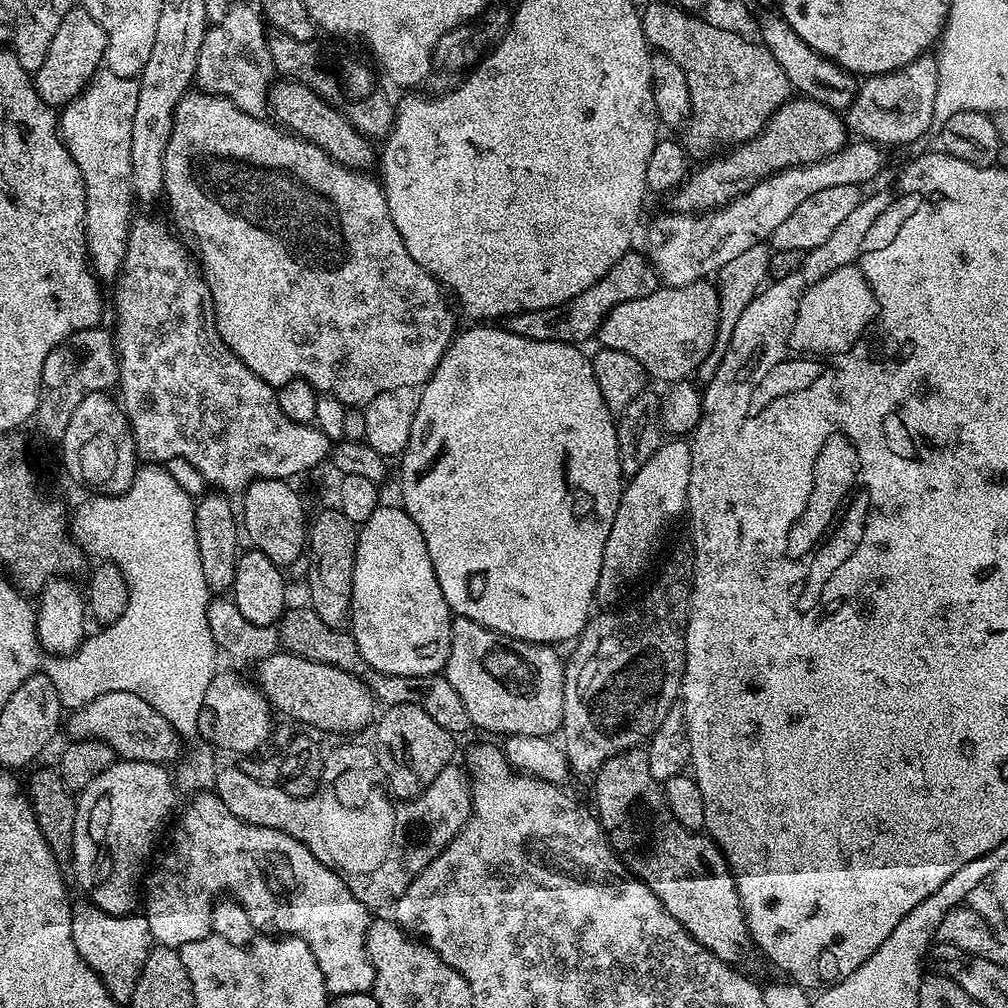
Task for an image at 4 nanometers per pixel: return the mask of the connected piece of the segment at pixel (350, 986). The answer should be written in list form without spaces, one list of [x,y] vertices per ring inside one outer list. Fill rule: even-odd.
[[[215,791],[197,792],[191,797],[192,800],[184,808],[184,813],[180,816],[180,821],[176,824],[176,829],[172,832],[172,841],[168,844],[168,849],[160,856],[160,861],[156,865],[151,865],[150,871],[142,880],[142,914],[150,922],[152,938],[156,944],[164,944],[167,948],[179,949],[186,942],[201,940],[203,936],[212,932],[212,905],[221,894],[227,894],[231,899],[237,900],[250,914],[252,925],[258,930],[266,931],[268,934],[279,934],[281,936],[297,936],[310,946],[314,958],[318,962],[318,970],[322,970],[322,978],[326,982],[329,993],[333,997],[345,996],[346,994],[358,994],[359,992],[371,993],[372,983],[376,977],[374,966],[368,957],[368,926],[370,923],[370,908],[359,900],[355,891],[348,889],[349,881],[341,873],[333,870],[317,853],[312,852],[302,842],[288,837],[285,833],[280,833],[276,829],[266,829],[256,825],[250,825],[236,818],[230,813],[226,806],[222,804],[216,796]]]

